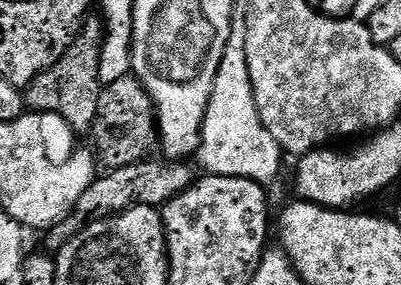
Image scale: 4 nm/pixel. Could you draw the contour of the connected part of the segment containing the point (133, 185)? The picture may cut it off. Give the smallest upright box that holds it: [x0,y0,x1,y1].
[44,159,195,251]

